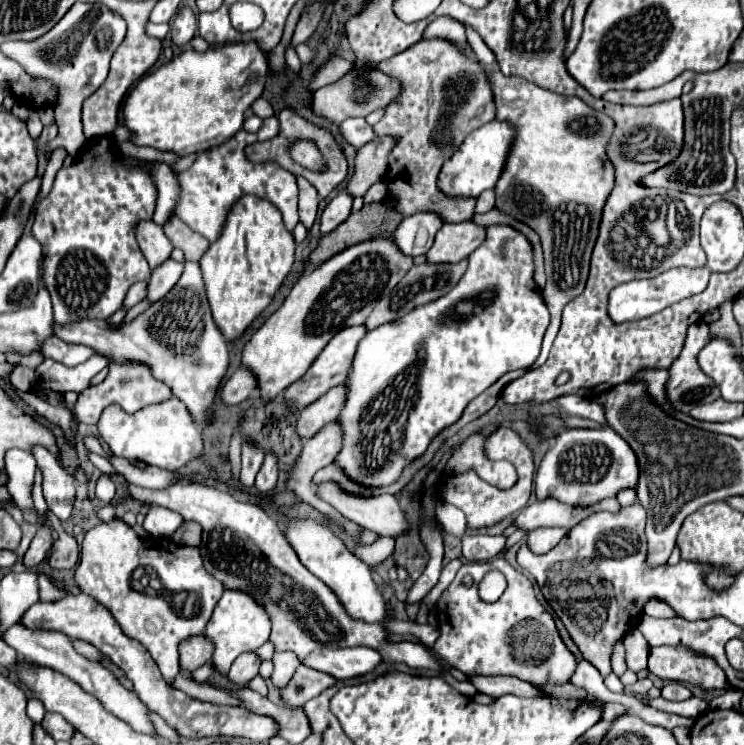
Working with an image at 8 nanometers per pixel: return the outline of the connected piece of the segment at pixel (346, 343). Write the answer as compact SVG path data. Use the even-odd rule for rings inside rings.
M355 325L355 327L345 327L343 331L339 331L329 343L327 347L321 351L321 355L315 359L315 363L309 367L309 371L305 373L303 379L295 381L295 385L291 385L287 391L285 391L285 399L289 403L289 407L293 411L301 411L303 407L307 407L309 403L313 403L315 399L319 399L323 393L327 393L331 387L339 385L345 381L345 377L351 373L351 365L353 365L353 357L355 357L355 351L357 351L357 345L359 341L365 337L367 333L367 327L365 325Z

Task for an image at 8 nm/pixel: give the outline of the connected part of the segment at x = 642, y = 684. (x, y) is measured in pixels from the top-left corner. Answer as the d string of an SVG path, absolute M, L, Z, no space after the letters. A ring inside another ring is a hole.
M649 678L640 679L633 685L625 686L625 694L644 694L647 693L651 687L653 687L653 682Z

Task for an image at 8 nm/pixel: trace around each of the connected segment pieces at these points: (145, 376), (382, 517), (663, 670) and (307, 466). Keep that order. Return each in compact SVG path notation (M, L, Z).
M109 363L109 375L107 375L107 379L105 379L103 383L95 385L95 387L89 387L89 389L81 391L81 393L79 393L79 399L77 399L77 403L75 403L73 407L69 407L69 405L63 401L61 393L43 391L43 389L37 387L37 385L33 387L31 393L37 395L39 399L47 401L47 403L53 405L53 407L65 407L65 409L69 409L71 415L73 415L79 423L89 423L89 425L97 425L103 409L109 407L109 405L119 405L119 407L121 407L123 411L127 411L127 413L137 413L137 411L143 409L143 407L163 403L163 401L167 401L167 399L171 397L171 391L167 389L167 385L163 385L161 381L155 381L155 379L151 377L151 371L149 371L147 367L143 367L143 365L119 365L119 363Z
M325 481L325 483L319 483L317 485L317 495L327 501L329 505L333 505L343 517L347 517L349 521L369 529L369 531L375 531L377 535L387 535L387 537L397 537L401 533L407 531L407 521L405 521L405 515L401 513L397 501L393 495L369 495L369 497L363 497L363 495L355 495L355 493L347 493L345 489L339 487L339 483L335 481Z
M653 647L649 655L649 671L667 681L679 681L701 689L725 689L723 669L709 657L691 653L683 647Z
M331 421L317 435L313 435L311 439L305 441L305 449L287 483L287 489L293 489L305 503L313 505L315 509L319 509L327 515L335 513L333 507L329 507L327 503L323 503L315 497L313 487L309 487L309 481L317 469L333 463L335 457L341 453L341 449L343 449L343 429L341 429L339 421Z

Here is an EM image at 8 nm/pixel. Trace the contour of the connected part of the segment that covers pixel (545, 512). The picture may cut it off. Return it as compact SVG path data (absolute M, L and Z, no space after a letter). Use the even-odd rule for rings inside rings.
M553 497L533 501L529 507L525 507L519 517L515 519L515 525L525 531L533 531L537 527L565 527L573 529L583 519L591 517L599 511L619 511L617 499L603 499L599 505L585 505L585 507L573 507L567 503L561 503Z

